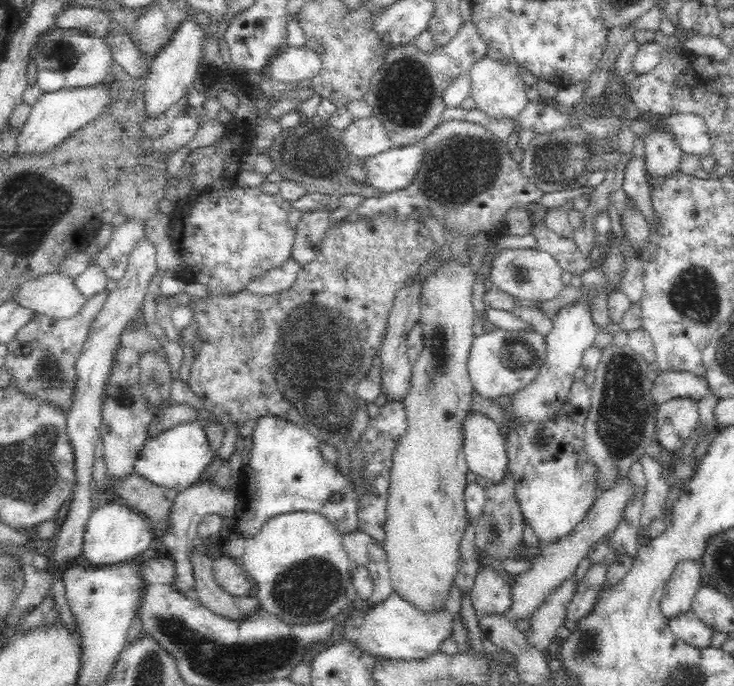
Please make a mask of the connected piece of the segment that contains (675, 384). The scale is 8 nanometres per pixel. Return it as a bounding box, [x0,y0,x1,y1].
[650,369,708,405]

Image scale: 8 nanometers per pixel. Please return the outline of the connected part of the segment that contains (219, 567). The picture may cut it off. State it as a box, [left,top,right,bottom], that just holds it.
[211,554,250,599]

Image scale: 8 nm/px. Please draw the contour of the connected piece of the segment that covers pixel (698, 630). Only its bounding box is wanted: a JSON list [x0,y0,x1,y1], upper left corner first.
[668,609,714,649]

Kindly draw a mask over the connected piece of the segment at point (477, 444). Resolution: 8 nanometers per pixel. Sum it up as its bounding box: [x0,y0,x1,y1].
[464,412,511,484]

